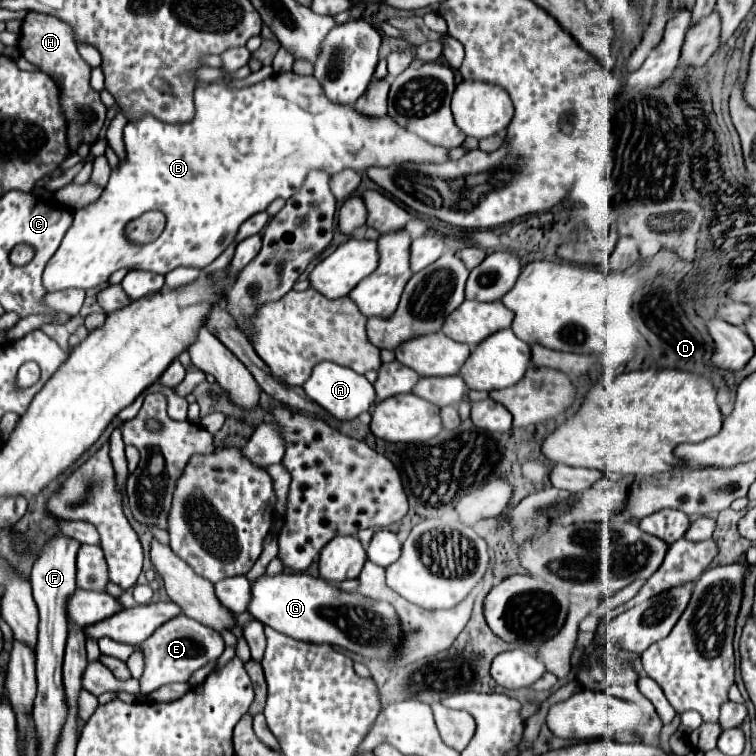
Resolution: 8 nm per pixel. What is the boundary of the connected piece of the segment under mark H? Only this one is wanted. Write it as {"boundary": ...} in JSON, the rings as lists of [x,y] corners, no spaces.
{"boundary":[[[29,11],[23,19],[21,33],[19,33],[19,53],[35,65],[39,71],[57,77],[61,83],[61,111],[67,121],[67,145],[71,151],[77,151],[81,143],[95,143],[99,139],[99,131],[105,123],[107,107],[103,105],[99,93],[89,85],[91,79],[91,67],[81,59],[75,47],[73,27],[59,17]]]}

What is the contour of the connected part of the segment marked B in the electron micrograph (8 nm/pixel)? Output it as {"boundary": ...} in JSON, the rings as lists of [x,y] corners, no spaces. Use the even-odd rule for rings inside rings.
{"boundary":[[[245,47],[227,49],[221,53],[221,61],[223,75],[205,87],[197,87],[193,93],[193,121],[165,123],[153,115],[143,115],[127,123],[123,135],[127,155],[111,171],[107,191],[103,191],[103,195],[87,209],[75,211],[69,233],[43,271],[45,289],[61,291],[71,287],[101,287],[119,269],[151,271],[159,275],[167,275],[181,265],[203,269],[231,245],[243,221],[259,211],[265,211],[269,203],[279,197],[287,201],[297,195],[309,171],[325,171],[329,177],[333,177],[343,169],[365,171],[371,165],[393,165],[401,161],[441,163],[447,159],[457,159],[465,153],[463,147],[433,147],[399,125],[393,125],[389,117],[381,117],[381,121],[369,121],[369,117],[357,117],[353,107],[341,109],[341,105],[333,105],[325,97],[315,77],[283,73],[249,87],[229,87],[233,73],[249,61],[249,51]],[[151,209],[157,209],[167,217],[165,231],[153,243],[137,245],[129,241],[125,237],[125,225]]]}

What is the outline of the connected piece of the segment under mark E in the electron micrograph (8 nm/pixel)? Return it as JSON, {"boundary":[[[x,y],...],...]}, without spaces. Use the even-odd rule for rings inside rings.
{"boundary":[[[181,615],[181,617],[175,617],[173,621],[161,625],[141,645],[127,645],[127,643],[111,641],[109,637],[101,637],[99,639],[99,649],[101,649],[101,653],[113,655],[113,657],[117,657],[124,662],[127,661],[133,651],[141,651],[145,655],[145,671],[139,679],[140,693],[147,696],[151,691],[155,691],[163,685],[187,681],[193,675],[193,671],[207,665],[209,661],[219,659],[219,655],[223,653],[223,639],[215,629],[209,629],[207,625],[201,625],[201,623]]]}

